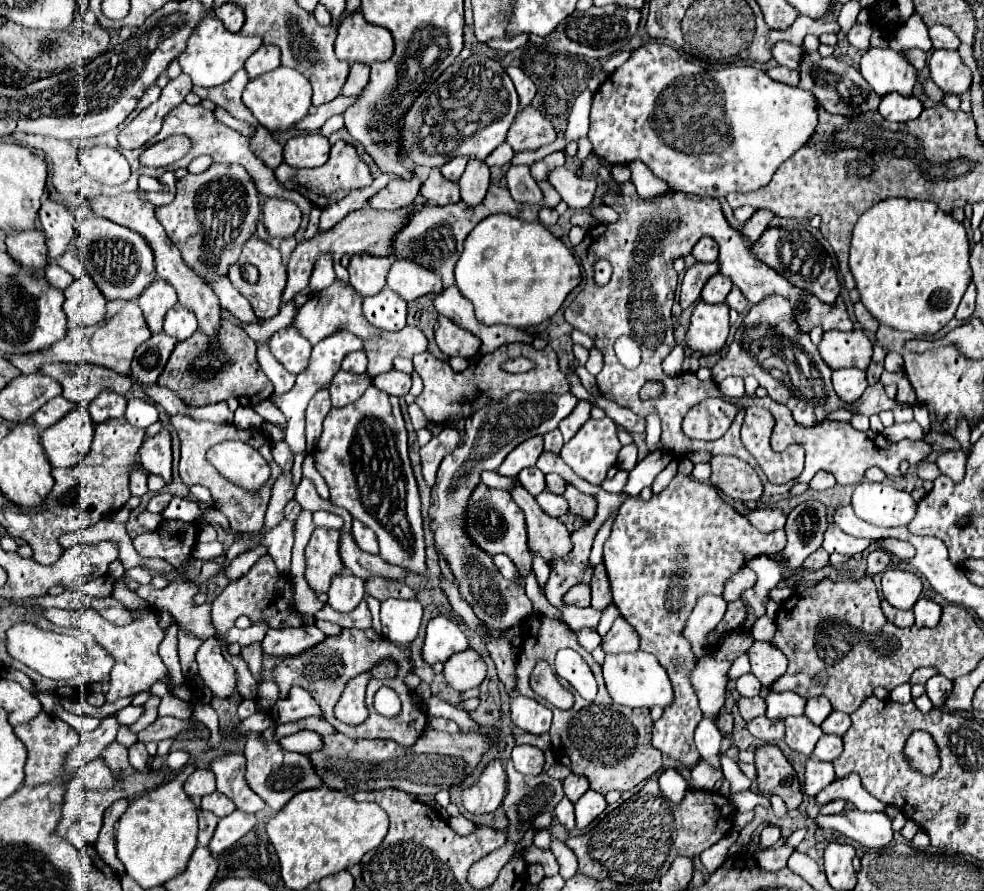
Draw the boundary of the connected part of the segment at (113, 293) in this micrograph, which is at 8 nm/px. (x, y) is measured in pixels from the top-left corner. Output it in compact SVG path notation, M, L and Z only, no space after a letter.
M97 216L83 220L79 236L75 240L75 248L89 276L95 280L97 288L107 300L137 298L139 292L143 292L143 288L155 278L153 256L151 248L147 248L147 242L141 236L135 236L135 232L127 232L127 228L117 226L109 220Z

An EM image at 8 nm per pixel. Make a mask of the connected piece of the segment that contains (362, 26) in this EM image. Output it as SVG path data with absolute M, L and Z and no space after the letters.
M353 12L337 26L335 54L341 60L365 64L389 60L393 54L393 36L385 28L369 24L361 12Z

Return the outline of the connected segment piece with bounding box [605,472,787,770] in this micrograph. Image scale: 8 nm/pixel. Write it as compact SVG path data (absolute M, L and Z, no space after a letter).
M679 472L673 476L669 486L661 494L651 496L649 502L643 502L641 498L631 498L621 504L611 536L605 542L605 568L613 590L613 604L619 608L621 616L635 630L639 630L641 650L653 654L661 662L673 684L673 702L663 710L663 716L653 724L651 744L669 758L679 760L689 770L699 762L699 752L693 744L693 732L701 720L701 708L689 680L689 674L699 658L693 654L689 640L683 638L685 622L699 596L721 594L725 582L733 574L737 574L737 570L743 568L751 558L781 552L785 548L785 542L787 534L783 528L769 534L759 532L747 522L743 514L739 514L729 502L725 502L711 484L697 482L695 478Z

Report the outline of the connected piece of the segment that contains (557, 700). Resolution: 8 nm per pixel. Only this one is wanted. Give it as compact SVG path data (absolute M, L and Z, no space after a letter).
M539 660L535 664L535 668L531 672L531 688L541 698L545 698L547 702L551 702L555 708L561 708L561 710L569 710L575 702L573 694L557 682L555 674L551 672L551 668L545 660Z

